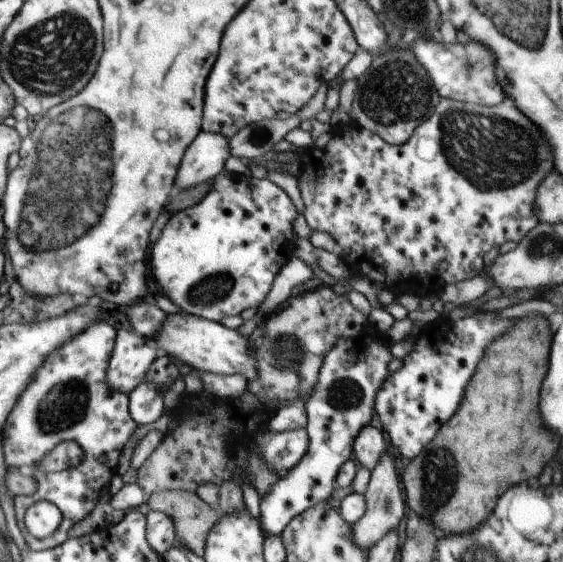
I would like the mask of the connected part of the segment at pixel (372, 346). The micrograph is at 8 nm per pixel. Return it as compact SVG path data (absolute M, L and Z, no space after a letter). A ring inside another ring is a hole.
M368 326L357 336L338 339L328 354L325 355L313 393L308 401L303 403L308 415L308 424L305 427L308 431L307 453L295 467L286 471L285 475L281 475L280 480L275 482L275 485L260 501L261 519L259 521L263 524L263 529L268 533L267 535L280 535L295 516L301 515L306 509L318 503L327 502L333 493L340 467L349 460L351 453L353 453L355 438L373 419L377 392L382 389L386 376L390 374L387 368L389 361L393 359L390 347L391 344L386 338L375 334L374 328Z

